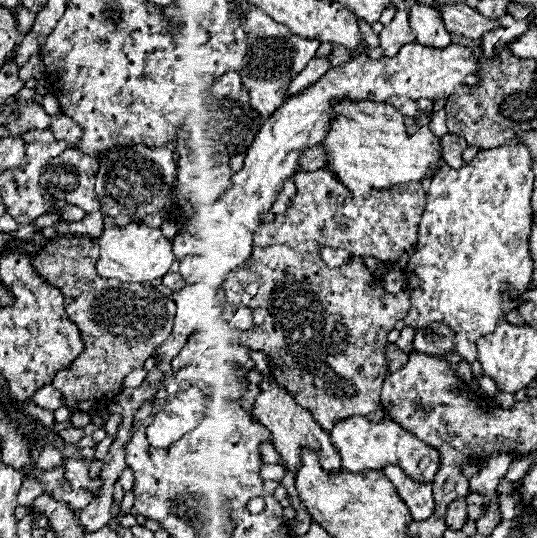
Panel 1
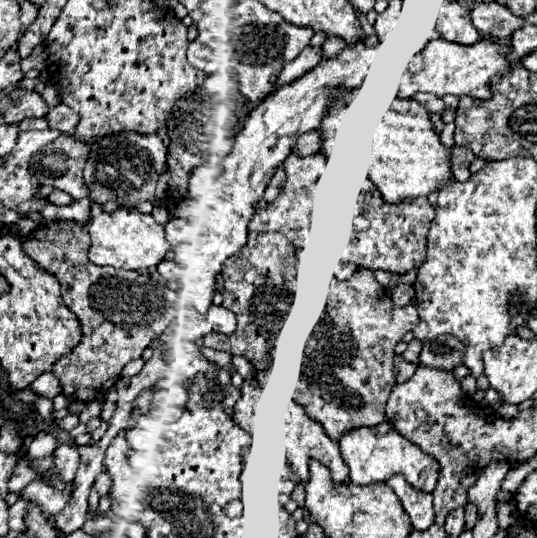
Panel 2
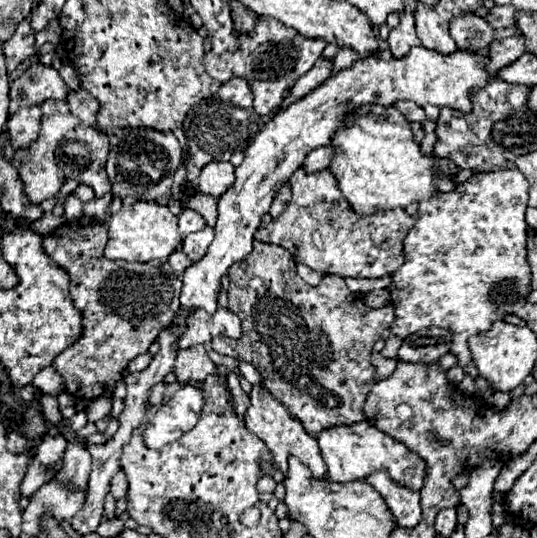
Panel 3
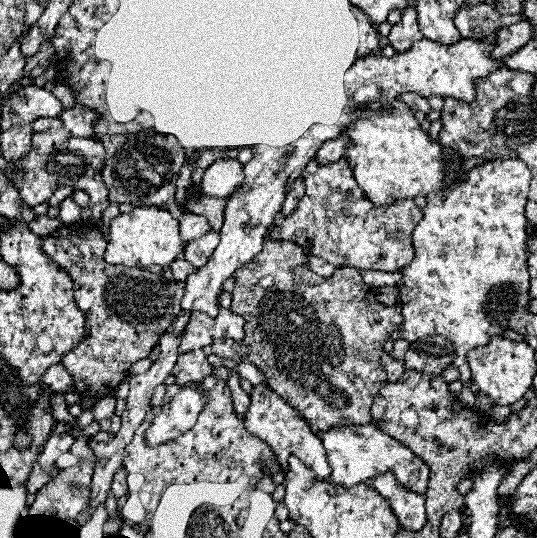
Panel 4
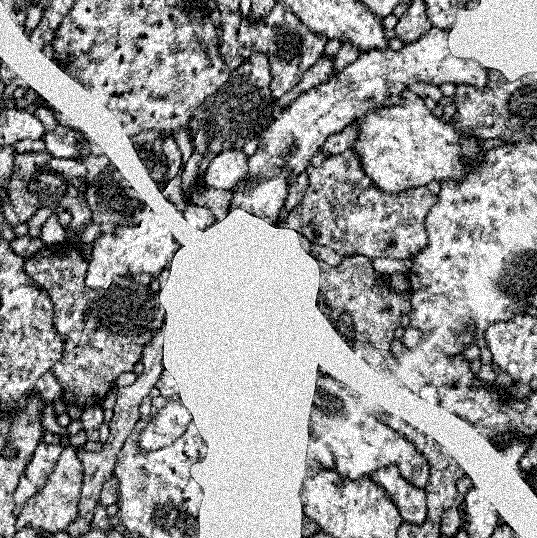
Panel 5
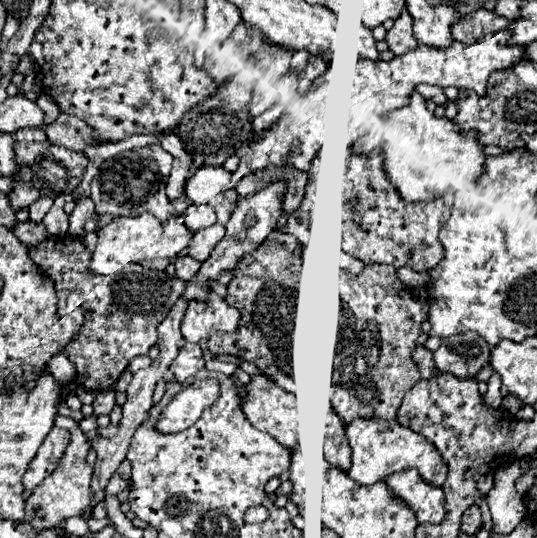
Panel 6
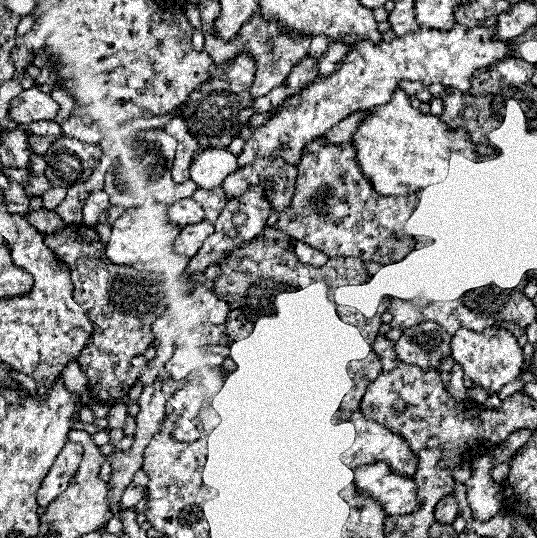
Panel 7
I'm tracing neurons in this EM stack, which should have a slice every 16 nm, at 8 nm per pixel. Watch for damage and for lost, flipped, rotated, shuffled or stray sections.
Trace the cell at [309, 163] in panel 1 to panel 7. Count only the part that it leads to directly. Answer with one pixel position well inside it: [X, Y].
[342, 132]

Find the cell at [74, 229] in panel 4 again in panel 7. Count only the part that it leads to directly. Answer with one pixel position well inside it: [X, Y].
[117, 305]

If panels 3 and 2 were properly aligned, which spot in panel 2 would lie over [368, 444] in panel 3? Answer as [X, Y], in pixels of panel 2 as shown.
[387, 446]

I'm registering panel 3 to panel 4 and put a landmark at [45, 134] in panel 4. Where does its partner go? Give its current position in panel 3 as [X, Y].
[53, 119]

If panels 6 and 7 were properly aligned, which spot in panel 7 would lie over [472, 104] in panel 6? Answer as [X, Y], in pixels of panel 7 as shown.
[457, 102]

